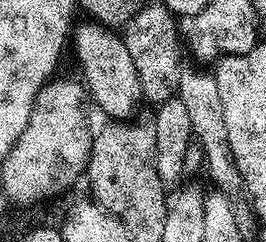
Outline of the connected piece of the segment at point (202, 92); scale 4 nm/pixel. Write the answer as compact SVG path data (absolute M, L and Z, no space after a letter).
M181 63L178 74L178 95L185 103L186 110L190 110L190 122L194 140L201 144L204 151L204 165L206 173L222 190L243 189L244 183L238 174L238 166L234 162L234 150L230 150L230 137L226 131L226 118L222 118L222 97L218 94L218 82L215 71L206 69L199 63Z

